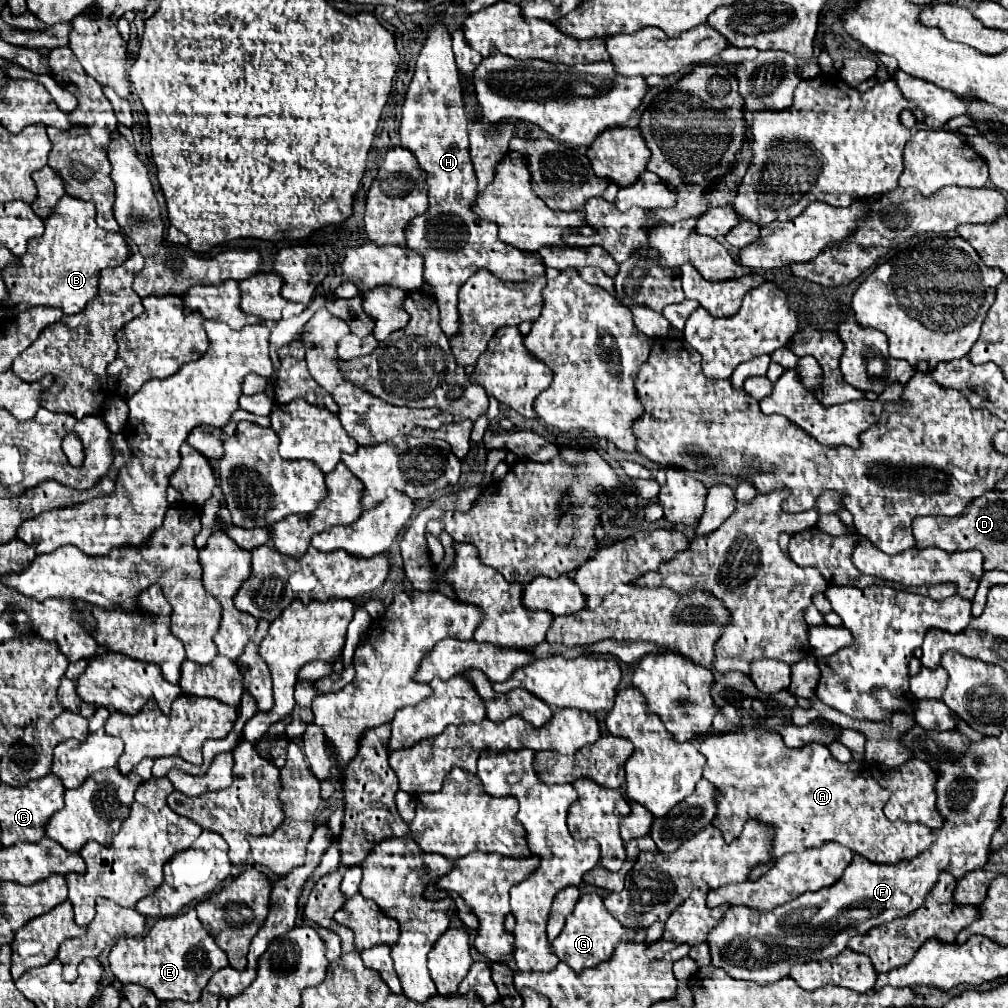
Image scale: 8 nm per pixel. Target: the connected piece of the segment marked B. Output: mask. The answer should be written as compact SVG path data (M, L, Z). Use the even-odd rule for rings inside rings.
M65 194L53 214L45 220L45 232L41 238L33 238L29 242L25 256L21 256L21 266L9 266L5 270L5 282L11 292L11 298L7 300L9 308L15 312L29 310L33 306L51 306L51 308L61 308L63 314L77 314L77 310L83 310L87 302L95 300L99 296L99 272L109 266L121 266L121 262L127 260L127 242L121 232L107 232L97 226L96 209L93 202L73 198Z

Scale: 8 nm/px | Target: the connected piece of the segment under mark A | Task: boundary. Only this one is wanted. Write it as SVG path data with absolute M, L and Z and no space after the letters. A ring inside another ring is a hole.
M739 728L705 736L699 740L699 752L707 758L703 778L719 790L713 826L721 830L725 842L733 842L741 834L747 818L775 826L775 858L835 840L871 862L895 864L915 858L935 840L931 828L923 824L889 822L883 806L891 792L879 786L865 764L839 764L825 744L789 748L777 732Z

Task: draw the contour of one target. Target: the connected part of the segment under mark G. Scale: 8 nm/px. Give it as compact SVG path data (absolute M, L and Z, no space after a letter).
M585 894L579 898L575 910L567 916L565 928L561 930L561 934L553 940L553 952L557 952L557 956L569 964L577 974L581 974L585 968L597 966L605 960L609 960L613 956L613 950L619 942L627 942L627 940L637 940L637 942L645 942L647 946L651 946L653 942L657 942L663 936L665 930L665 922L655 922L649 928L627 928L621 922L617 922L617 918L613 918L609 914L609 910L603 904L603 898L599 894Z

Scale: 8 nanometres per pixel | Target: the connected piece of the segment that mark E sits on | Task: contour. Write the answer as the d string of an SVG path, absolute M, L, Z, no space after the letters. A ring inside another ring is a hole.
M189 910L177 918L159 918L147 936L119 938L119 942L113 946L109 954L109 964L111 964L111 972L121 984L129 984L129 982L141 984L153 990L159 1000L179 998L185 1002L195 1002L201 996L201 990L207 986L213 972L227 966L227 954L217 946L213 936L203 928L203 924L197 918L197 912Z

